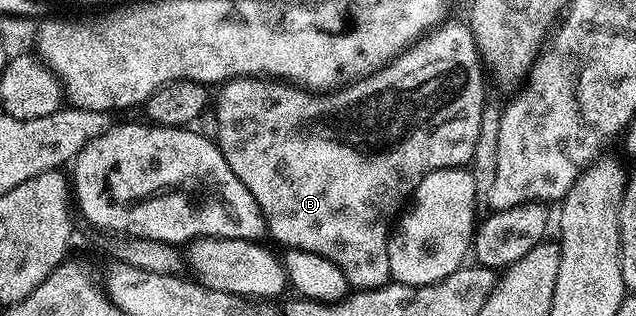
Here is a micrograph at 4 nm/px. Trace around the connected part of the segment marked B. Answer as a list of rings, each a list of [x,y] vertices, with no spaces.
[[[447,23],[417,41],[406,52],[400,53],[390,65],[384,69],[342,88],[334,95],[310,95],[297,87],[286,87],[281,83],[260,83],[255,79],[236,78],[224,81],[218,86],[213,97],[213,111],[217,115],[219,136],[217,144],[225,163],[249,187],[253,199],[263,213],[267,223],[267,233],[275,236],[287,249],[304,249],[317,255],[325,255],[337,267],[341,267],[341,275],[345,275],[348,286],[352,290],[380,289],[392,280],[389,271],[389,247],[387,239],[391,235],[393,222],[400,216],[401,210],[408,204],[415,188],[429,175],[438,169],[455,169],[468,164],[477,147],[477,130],[481,127],[481,111],[485,100],[483,93],[484,62],[479,55],[479,48],[470,28],[466,24]]]

